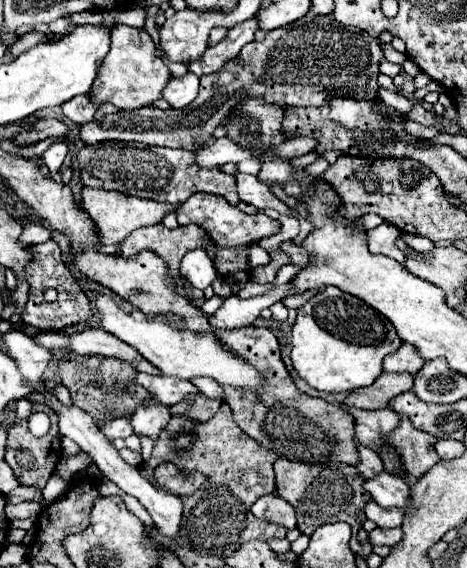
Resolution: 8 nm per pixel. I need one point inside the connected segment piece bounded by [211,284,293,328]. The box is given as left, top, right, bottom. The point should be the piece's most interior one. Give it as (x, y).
(235, 312)

